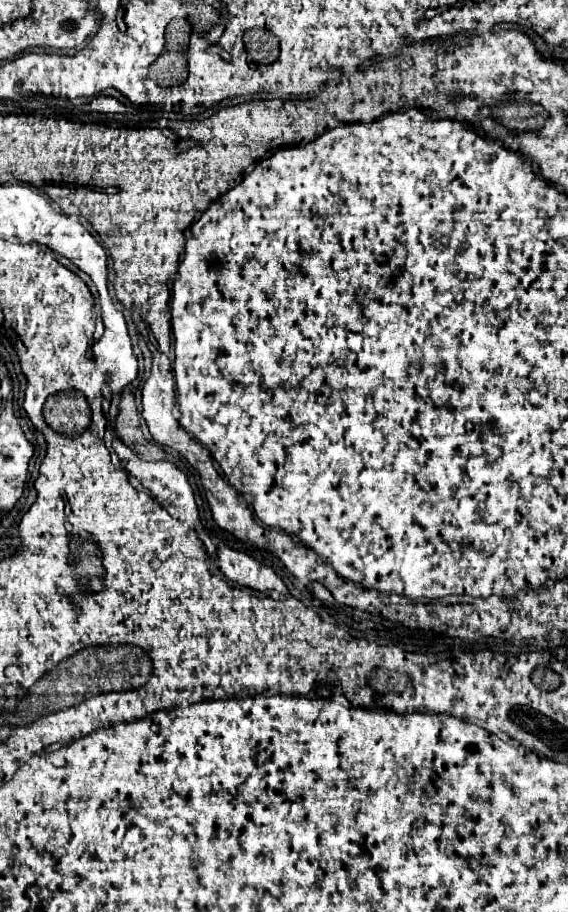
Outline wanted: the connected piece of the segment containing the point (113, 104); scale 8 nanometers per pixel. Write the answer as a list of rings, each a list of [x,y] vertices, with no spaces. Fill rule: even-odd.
[[[97,97],[89,103],[89,109],[99,111],[99,113],[125,113],[125,105],[121,105],[113,97]]]

